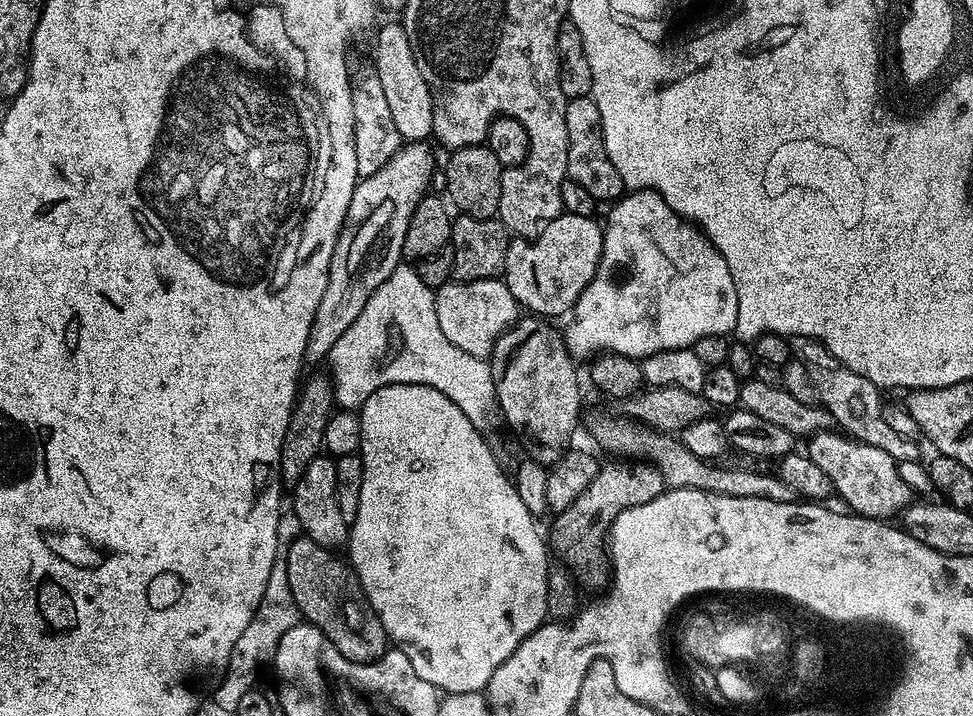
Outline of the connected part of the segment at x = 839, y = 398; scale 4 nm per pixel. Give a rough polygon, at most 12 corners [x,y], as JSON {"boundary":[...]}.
{"boundary":[[797,336],[819,406],[859,443],[898,462],[919,443],[882,418],[882,392],[819,340]]}

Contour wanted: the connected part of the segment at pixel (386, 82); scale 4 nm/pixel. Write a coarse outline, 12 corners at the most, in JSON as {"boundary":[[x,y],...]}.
{"boundary":[[384,25],[374,74],[403,141],[432,136],[433,89],[407,30]]}

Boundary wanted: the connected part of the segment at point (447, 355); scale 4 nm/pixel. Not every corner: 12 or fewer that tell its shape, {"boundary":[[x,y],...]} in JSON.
{"boundary":[[402,262],[326,357],[337,409],[442,390],[487,429],[496,380]]}

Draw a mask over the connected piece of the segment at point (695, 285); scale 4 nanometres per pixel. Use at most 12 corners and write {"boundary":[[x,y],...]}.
{"boundary":[[656,192],[603,225],[573,358],[735,333],[726,258]]}

